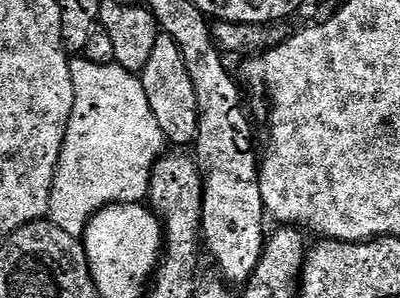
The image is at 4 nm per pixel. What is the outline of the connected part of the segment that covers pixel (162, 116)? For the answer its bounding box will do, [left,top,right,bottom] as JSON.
[139,34,199,144]

